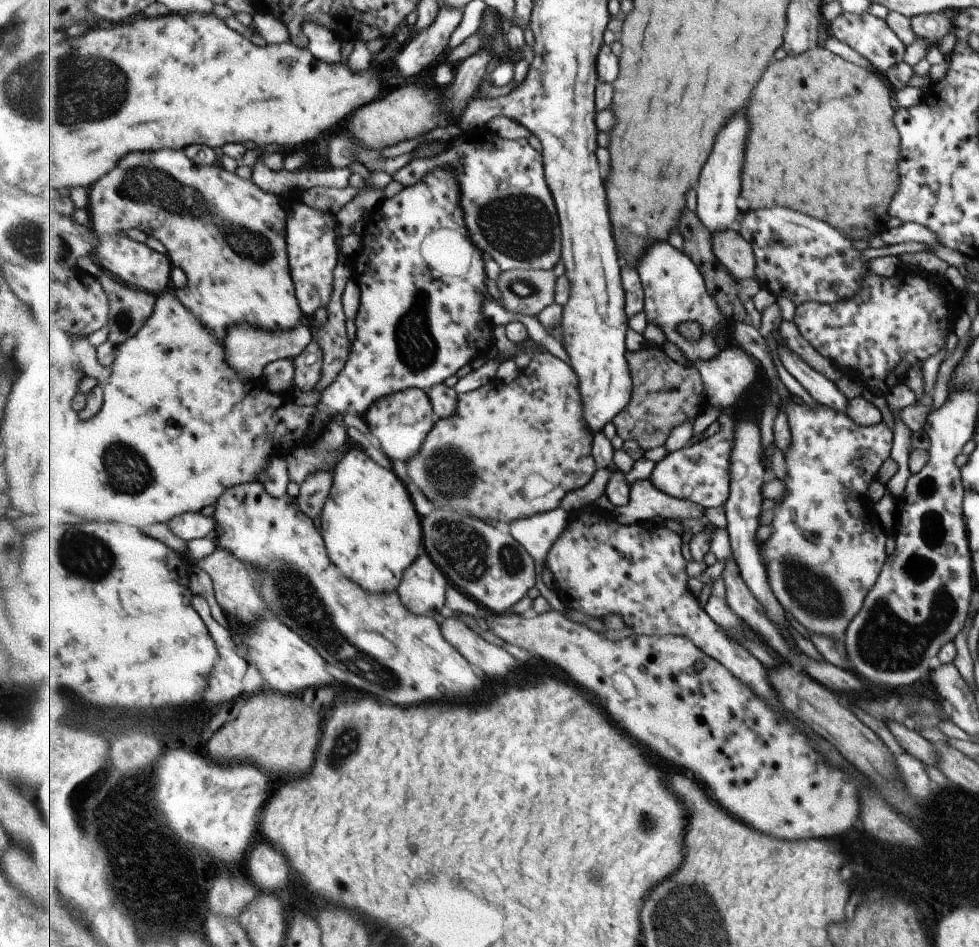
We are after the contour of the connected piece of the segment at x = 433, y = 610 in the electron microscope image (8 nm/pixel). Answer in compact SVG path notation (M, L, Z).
M424 551L407 568L397 592L403 604L417 616L435 616L446 605L447 588L451 584L431 556Z

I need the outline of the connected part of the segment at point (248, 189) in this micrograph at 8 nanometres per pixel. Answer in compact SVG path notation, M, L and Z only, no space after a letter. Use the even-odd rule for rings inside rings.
M151 150L151 152L131 152L131 156L127 156L125 160L121 160L115 170L111 170L105 178L102 178L97 184L89 188L89 198L86 209L93 223L95 234L99 238L103 238L105 228L111 232L122 232L129 230L129 212L131 212L131 228L139 228L143 232L151 232L150 236L159 240L165 247L167 254L173 266L185 270L189 278L185 288L171 287L175 296L181 300L181 304L191 310L197 320L201 320L201 324L205 326L213 326L213 334L219 338L227 336L225 326L241 326L241 324L249 324L249 326L263 326L269 328L269 332L275 329L289 329L297 326L299 318L304 315L301 310L302 305L299 304L294 277L292 276L291 266L289 266L289 253L287 244L287 224L290 218L288 207L285 206L284 200L278 195L265 192L250 180L243 180L237 174L228 172L225 168L219 166L195 166L183 150Z

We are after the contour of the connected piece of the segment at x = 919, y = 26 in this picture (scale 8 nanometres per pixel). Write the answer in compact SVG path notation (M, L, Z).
M939 11L929 14L918 14L910 18L911 30L916 37L928 40L928 45L938 43L945 34L952 30L951 12Z

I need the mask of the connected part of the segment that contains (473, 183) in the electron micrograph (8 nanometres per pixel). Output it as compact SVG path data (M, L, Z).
M483 125L467 129L451 140L444 150L432 156L415 158L393 174L393 184L397 188L407 188L410 185L419 184L427 174L431 174L435 168L445 166L457 166L457 178L461 188L461 206L465 212L466 224L476 248L483 253L490 254L503 271L510 270L551 270L561 260L561 224L559 214L555 206L555 198L551 194L551 188L545 180L544 156L537 152L527 138L505 139L499 137L497 132Z

